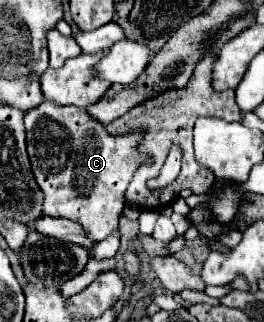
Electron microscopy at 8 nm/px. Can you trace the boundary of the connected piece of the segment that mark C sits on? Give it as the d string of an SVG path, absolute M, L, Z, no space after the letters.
M43 101L35 109L25 113L25 129L27 129L27 153L31 161L31 171L35 181L43 193L43 215L63 217L79 223L91 241L103 241L111 233L117 233L119 215L125 207L123 193L135 173L135 167L141 163L135 135L113 137L105 131L105 127L95 121L85 109L61 107L51 101Z

